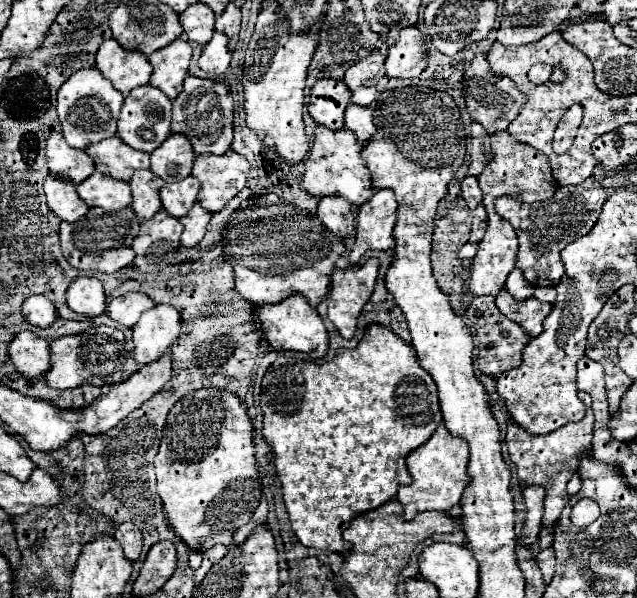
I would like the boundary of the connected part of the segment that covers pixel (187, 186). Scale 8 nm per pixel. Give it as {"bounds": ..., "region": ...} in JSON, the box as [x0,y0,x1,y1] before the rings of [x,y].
{"bounds":[160,175,200,217],"region":[[[188,175],[186,179],[182,179],[178,183],[168,183],[160,189],[162,207],[166,209],[168,215],[182,217],[196,203],[198,191],[200,191],[200,183],[198,183],[198,179],[194,179],[194,175]]]}

